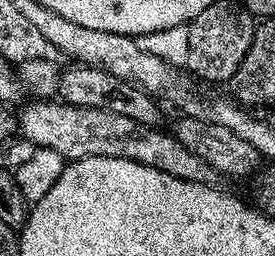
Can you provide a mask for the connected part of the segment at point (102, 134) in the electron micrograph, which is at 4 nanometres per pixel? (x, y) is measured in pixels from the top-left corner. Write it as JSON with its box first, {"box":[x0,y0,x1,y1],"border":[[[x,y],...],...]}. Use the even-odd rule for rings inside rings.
{"box":[18,98,209,181],"border":[[[35,98],[23,109],[18,109],[18,135],[32,140],[36,148],[57,150],[64,161],[80,160],[86,156],[125,158],[129,162],[141,162],[153,166],[165,174],[173,174],[182,180],[206,181],[209,169],[197,154],[176,140],[170,131],[159,132],[158,127],[147,128],[133,118],[121,114],[109,114],[109,110],[93,110],[72,104],[64,104],[55,98]]]}

